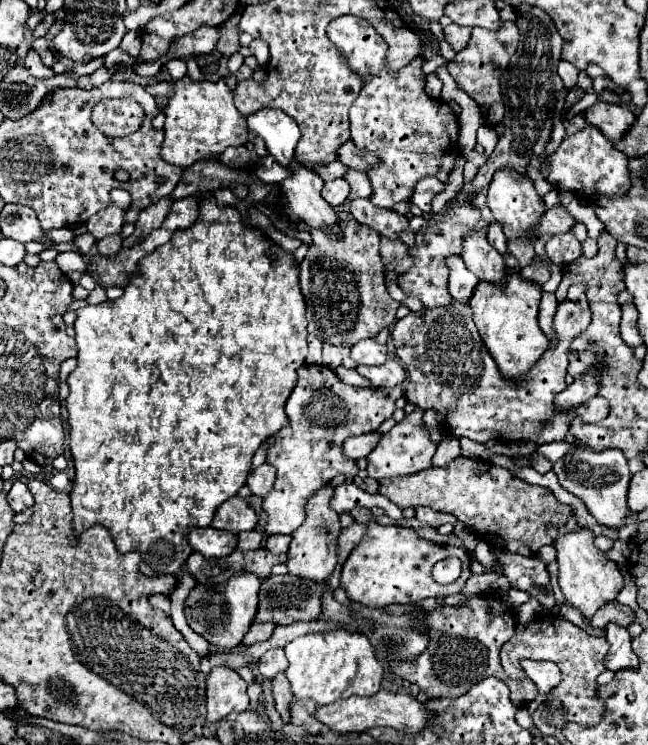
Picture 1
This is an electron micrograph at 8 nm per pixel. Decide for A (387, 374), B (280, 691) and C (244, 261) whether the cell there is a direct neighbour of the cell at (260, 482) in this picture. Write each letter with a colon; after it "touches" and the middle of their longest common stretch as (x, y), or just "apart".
A: apart
B: apart
C: touches (247, 477)

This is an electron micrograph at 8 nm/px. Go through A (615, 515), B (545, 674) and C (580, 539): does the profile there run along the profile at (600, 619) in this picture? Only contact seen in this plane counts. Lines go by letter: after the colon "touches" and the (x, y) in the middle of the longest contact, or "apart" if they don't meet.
A: apart
B: apart
C: touches (600, 607)

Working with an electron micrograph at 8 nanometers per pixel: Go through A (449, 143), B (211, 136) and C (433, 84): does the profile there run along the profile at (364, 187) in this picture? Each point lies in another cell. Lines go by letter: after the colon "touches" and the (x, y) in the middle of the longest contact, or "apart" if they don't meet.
A: touches (371, 185)
B: apart
C: apart

